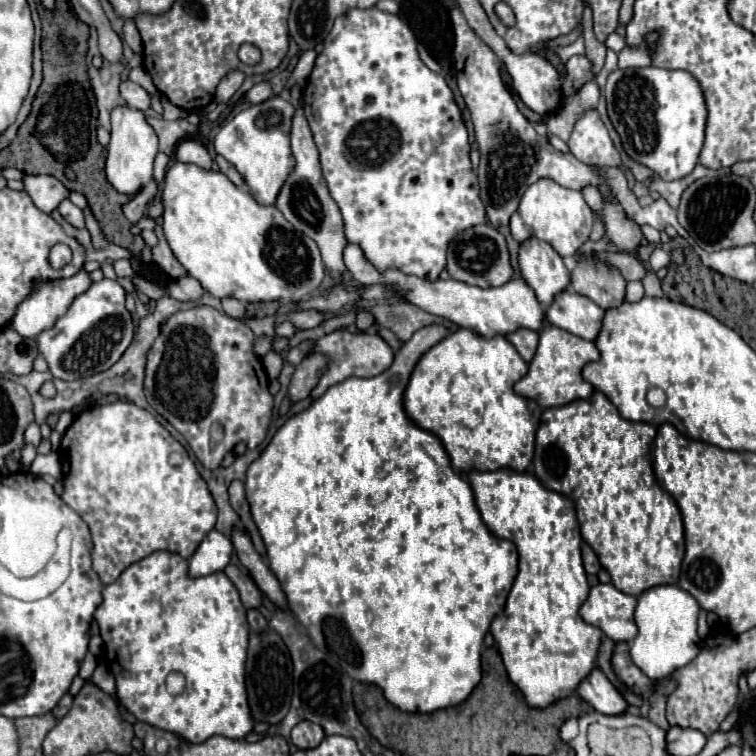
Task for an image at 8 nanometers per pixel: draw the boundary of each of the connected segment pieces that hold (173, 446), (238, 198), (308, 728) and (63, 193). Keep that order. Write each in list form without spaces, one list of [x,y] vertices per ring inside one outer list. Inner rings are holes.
[[[115,400],[77,414],[63,434],[57,454],[65,484],[61,498],[87,522],[91,530],[95,544],[93,570],[99,574],[103,584],[115,582],[127,566],[157,550],[169,550],[183,558],[191,558],[201,540],[215,526],[217,506],[187,450],[153,418],[151,412],[133,402]]]
[[[173,162],[165,170],[165,184],[161,190],[163,202],[163,234],[173,256],[181,262],[189,276],[217,298],[237,298],[243,302],[299,302],[303,296],[315,292],[323,282],[325,268],[317,244],[297,232],[275,206],[257,204],[251,192],[237,188],[223,172],[199,168],[195,164]]]
[[[307,720],[299,722],[291,732],[291,742],[301,750],[315,748],[323,738],[325,738],[323,728],[319,724],[313,724],[313,722],[307,722]]]
[[[23,174],[23,184],[33,204],[47,214],[69,196],[69,190],[63,186],[63,182],[47,174]]]

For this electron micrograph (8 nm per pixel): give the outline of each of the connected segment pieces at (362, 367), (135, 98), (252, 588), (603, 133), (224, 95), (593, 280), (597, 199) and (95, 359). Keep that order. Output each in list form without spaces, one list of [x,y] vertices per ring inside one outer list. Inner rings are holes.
[[[337,330],[333,334],[327,334],[323,338],[319,338],[315,342],[315,350],[313,352],[321,352],[325,356],[329,356],[329,370],[321,376],[321,382],[313,388],[311,396],[313,400],[323,396],[325,390],[333,384],[339,384],[351,376],[357,376],[357,378],[369,378],[369,376],[377,376],[381,374],[383,370],[387,370],[393,362],[393,350],[389,348],[389,344],[377,336],[377,334],[351,334],[347,330]]]
[[[125,80],[125,82],[121,82],[119,92],[121,92],[121,98],[127,102],[129,108],[135,108],[141,112],[145,112],[149,108],[149,94],[139,84]]]
[[[227,566],[225,570],[223,570],[227,576],[229,576],[229,580],[237,586],[237,590],[239,590],[239,594],[241,594],[241,602],[243,602],[243,606],[249,610],[249,608],[259,608],[261,606],[261,590],[255,586],[255,582],[249,578],[249,576],[245,576],[237,566]]]
[[[587,110],[573,124],[567,140],[571,154],[591,166],[615,166],[621,168],[621,156],[615,148],[607,126],[599,118],[599,112]]]
[[[241,70],[229,72],[229,74],[221,80],[221,84],[219,84],[217,94],[215,94],[215,100],[217,100],[217,102],[227,102],[227,100],[239,90],[239,86],[243,84],[243,80],[245,80],[245,74],[243,74]]]
[[[595,252],[577,258],[577,266],[571,272],[569,288],[573,292],[585,294],[599,308],[607,310],[613,306],[621,306],[625,300],[625,278],[617,266],[601,262]]]
[[[587,186],[587,188],[583,190],[583,198],[585,198],[585,202],[589,204],[589,208],[591,208],[593,212],[601,212],[601,210],[603,210],[603,196],[601,196],[601,192],[599,192],[597,188]]]
[[[103,278],[77,296],[67,314],[57,320],[55,328],[43,330],[37,336],[37,344],[55,378],[79,380],[109,370],[129,348],[133,336],[135,326],[131,312],[125,308],[125,290],[115,280]]]

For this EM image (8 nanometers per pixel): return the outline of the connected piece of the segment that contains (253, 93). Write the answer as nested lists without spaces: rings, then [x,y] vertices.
[[[259,82],[259,84],[255,84],[249,92],[247,92],[247,100],[251,102],[251,104],[261,104],[261,102],[265,102],[267,98],[271,98],[273,96],[273,90],[271,90],[271,84],[269,82]]]

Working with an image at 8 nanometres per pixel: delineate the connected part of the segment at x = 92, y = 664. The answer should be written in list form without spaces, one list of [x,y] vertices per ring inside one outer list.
[[[88,652],[80,665],[78,675],[85,681],[89,680],[96,668],[96,665],[97,662],[95,657]]]

